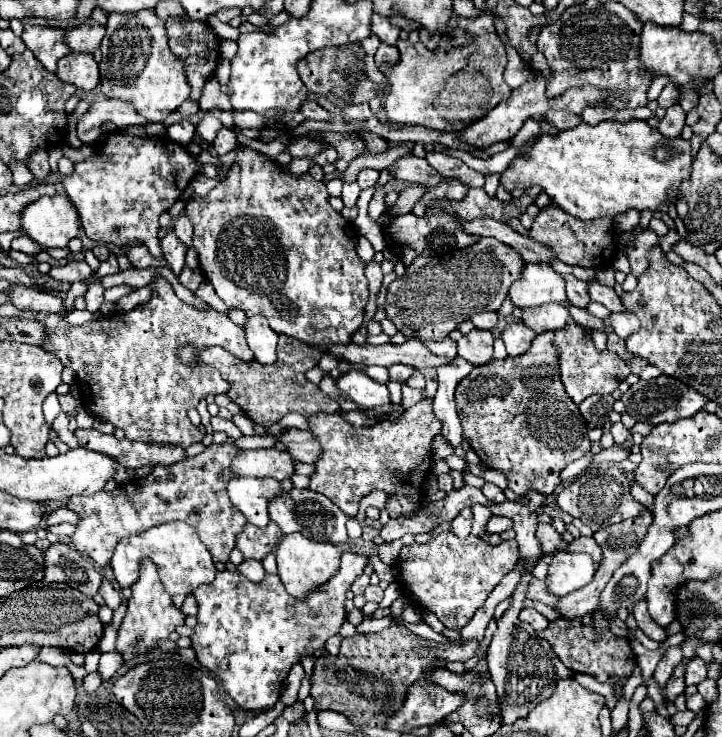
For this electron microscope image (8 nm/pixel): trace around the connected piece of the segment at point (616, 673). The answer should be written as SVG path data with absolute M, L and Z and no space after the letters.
M555 619L549 623L549 627L545 631L541 631L541 637L547 639L553 647L553 651L557 653L557 657L575 673L587 673L593 675L597 681L605 683L609 679L609 675L615 677L615 689L617 689L617 681L623 675L631 675L633 667L635 667L635 653L629 645L627 637L617 637L611 631L605 635L599 635L593 631L591 625L585 623L585 619Z

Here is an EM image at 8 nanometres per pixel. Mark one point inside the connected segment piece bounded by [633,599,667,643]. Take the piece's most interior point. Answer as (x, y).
(646, 624)

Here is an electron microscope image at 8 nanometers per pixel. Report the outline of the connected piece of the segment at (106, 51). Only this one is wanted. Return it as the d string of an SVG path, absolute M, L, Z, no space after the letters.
M143 9L141 13L111 13L107 33L101 41L101 53L99 85L103 95L133 103L137 113L151 123L165 121L167 115L189 99L191 89L185 63L169 49L165 21L155 15L155 9Z

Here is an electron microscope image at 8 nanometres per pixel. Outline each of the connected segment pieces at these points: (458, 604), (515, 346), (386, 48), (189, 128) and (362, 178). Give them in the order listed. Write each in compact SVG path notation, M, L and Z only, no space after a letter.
M451 531L439 533L437 539L425 545L411 543L403 547L397 559L403 591L411 593L409 597L419 607L435 613L448 629L462 629L515 565L517 541L501 541L493 547L475 535L457 539Z
M509 323L501 335L503 343L505 343L505 349L511 357L517 357L521 353L525 353L533 341L535 333L523 325L523 323Z
M381 43L379 45L379 49L377 49L377 53L375 53L375 63L377 63L377 67L381 67L381 65L395 65L395 61L399 59L399 53L397 53L397 47L393 45L385 45L385 43Z
M177 121L177 123L171 123L167 127L167 135L175 141L175 143L181 143L181 145L189 145L193 135L195 135L195 125L191 121Z
M363 169L359 173L359 177L357 177L357 183L359 183L361 189L367 189L367 187L373 187L377 183L377 179L379 179L379 171L375 171L375 169Z

